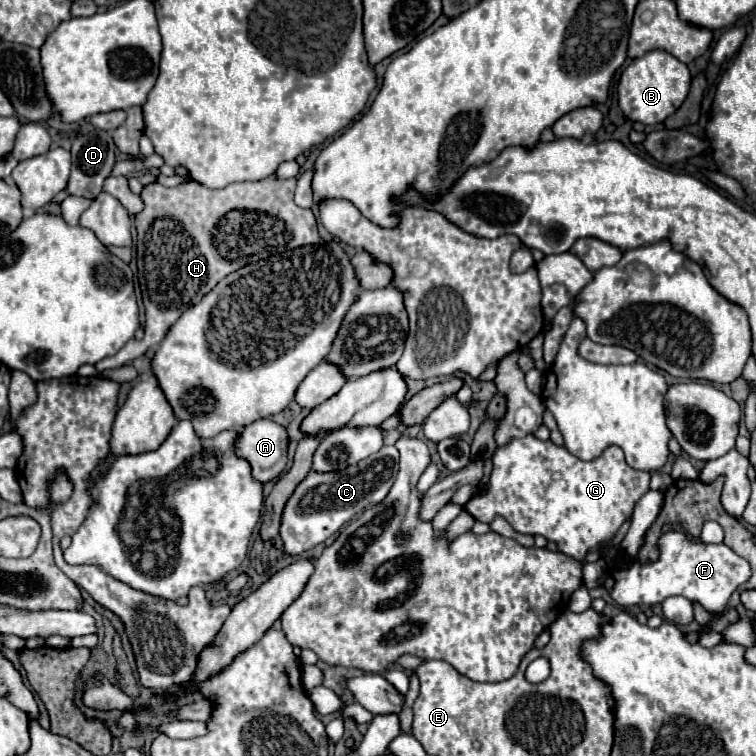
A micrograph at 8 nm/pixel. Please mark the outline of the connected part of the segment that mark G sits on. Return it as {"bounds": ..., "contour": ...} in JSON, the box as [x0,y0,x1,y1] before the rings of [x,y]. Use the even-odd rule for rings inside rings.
{"bounds":[464,435,650,561],"contour":[[[526,435],[522,439],[510,441],[506,447],[496,449],[494,469],[486,483],[486,491],[476,493],[464,505],[464,511],[484,523],[492,523],[496,517],[504,517],[514,531],[526,535],[542,535],[548,541],[556,541],[562,553],[584,561],[588,551],[600,551],[632,517],[636,501],[648,491],[648,483],[650,473],[632,469],[624,461],[624,451],[618,445],[606,447],[606,451],[592,461],[582,461],[574,457],[564,445],[560,447],[552,441],[540,441],[534,435]]]}

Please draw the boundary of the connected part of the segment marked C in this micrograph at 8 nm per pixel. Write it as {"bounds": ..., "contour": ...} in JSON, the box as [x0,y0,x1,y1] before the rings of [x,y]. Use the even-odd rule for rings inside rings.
{"bounds":[280,447,398,555],"contour":[[[382,447],[378,453],[366,457],[358,465],[350,465],[344,471],[334,471],[334,473],[316,473],[310,471],[308,477],[296,487],[292,497],[288,499],[288,509],[284,509],[282,515],[282,527],[280,527],[280,537],[284,541],[284,549],[288,555],[300,555],[320,543],[324,543],[330,535],[334,535],[344,523],[348,523],[352,517],[362,513],[364,509],[378,505],[390,491],[394,479],[398,473],[398,449],[396,447]]]}

